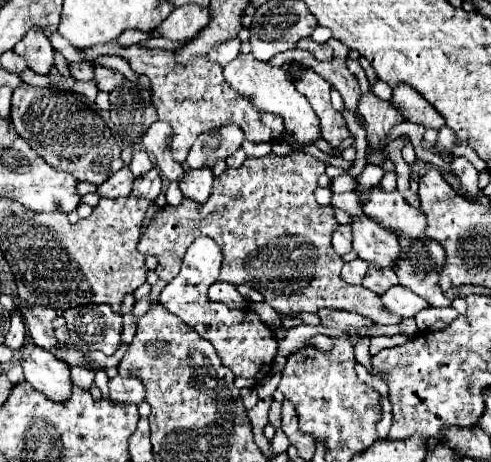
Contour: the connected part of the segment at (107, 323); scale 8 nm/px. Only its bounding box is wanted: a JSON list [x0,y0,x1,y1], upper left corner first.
[63,305,123,355]

